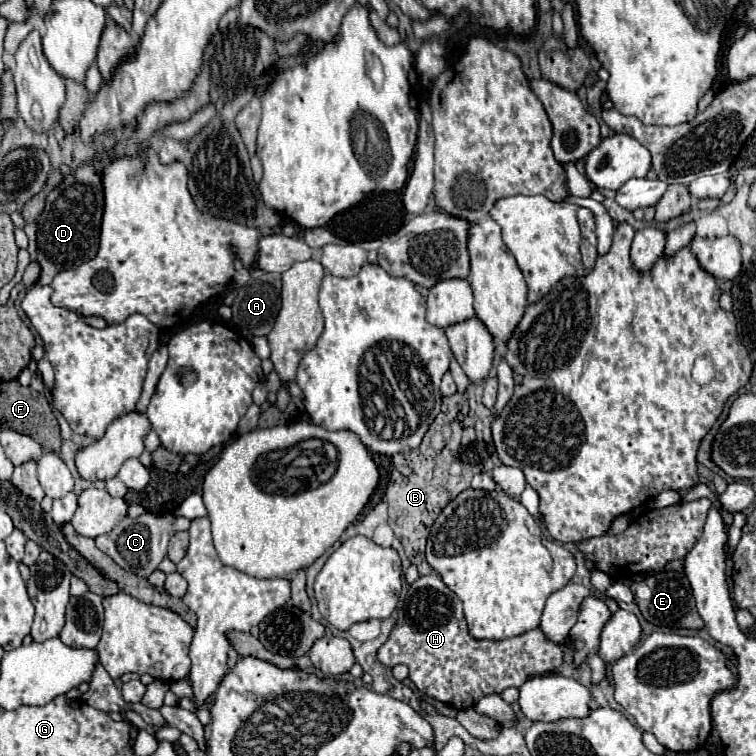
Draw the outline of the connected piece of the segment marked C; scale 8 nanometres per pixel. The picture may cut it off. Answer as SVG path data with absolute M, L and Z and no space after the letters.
M147 512L139 518L123 518L123 522L111 534L97 536L95 544L101 552L111 556L123 570L127 570L139 578L147 578L159 566L159 562L167 556L167 544L171 540L171 536L175 532L189 530L189 524L191 522L181 516Z

